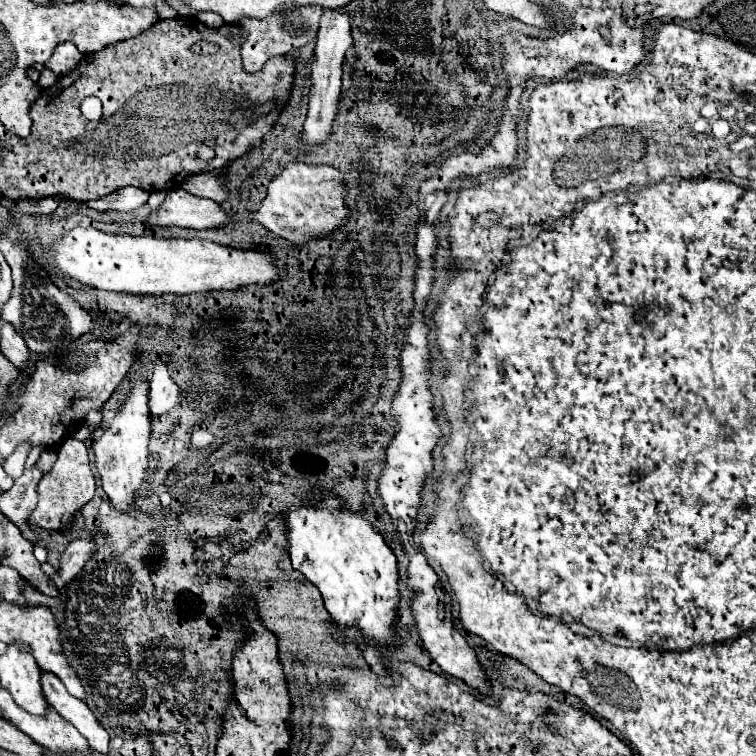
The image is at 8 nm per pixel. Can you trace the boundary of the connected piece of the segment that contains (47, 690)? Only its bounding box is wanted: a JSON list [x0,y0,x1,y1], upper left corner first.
[41,674,109,754]

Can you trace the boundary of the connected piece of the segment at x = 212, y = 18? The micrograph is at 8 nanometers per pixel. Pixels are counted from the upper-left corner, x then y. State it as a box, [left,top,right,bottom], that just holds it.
[197,12,225,28]

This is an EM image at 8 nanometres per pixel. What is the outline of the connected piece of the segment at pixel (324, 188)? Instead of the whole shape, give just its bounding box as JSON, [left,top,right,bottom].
[249,162,351,244]

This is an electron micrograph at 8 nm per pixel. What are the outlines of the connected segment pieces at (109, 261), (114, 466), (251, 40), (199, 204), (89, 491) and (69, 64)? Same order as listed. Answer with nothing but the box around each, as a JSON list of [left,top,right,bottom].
[[53,228,279,296],[93,384,151,512],[239,4,321,74],[149,188,233,230],[29,438,96,530],[45,42,83,76]]

